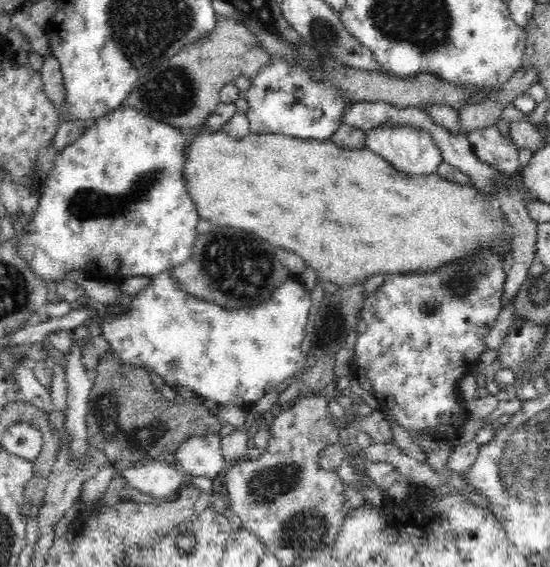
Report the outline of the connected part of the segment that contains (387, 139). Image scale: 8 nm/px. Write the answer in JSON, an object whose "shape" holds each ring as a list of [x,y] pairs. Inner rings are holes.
{"shape":[[[378,125],[364,131],[363,148],[381,157],[393,169],[401,171],[403,175],[419,177],[419,175],[433,175],[441,163],[442,150],[435,142],[434,135],[425,128],[415,126]]]}

